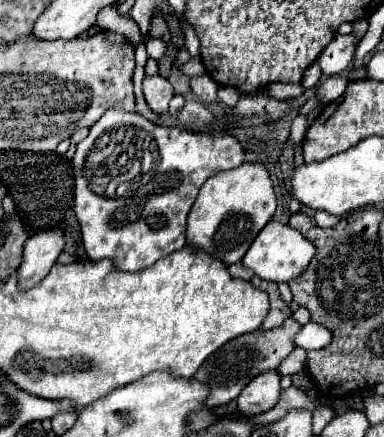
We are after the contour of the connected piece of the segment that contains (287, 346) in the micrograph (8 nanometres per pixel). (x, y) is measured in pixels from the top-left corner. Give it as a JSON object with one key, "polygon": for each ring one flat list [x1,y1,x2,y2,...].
{"polygon":[[295,318,285,320,285,324,273,328,273,330,255,330,251,334,243,334,235,340,231,340,229,344,221,346,221,350,217,350,213,356,209,356,209,360,205,360,205,364,197,370,197,374,193,376,195,380,201,380,205,384,209,384,211,388,211,396,207,400,207,406,221,406,227,404,231,400,235,400,239,396,239,392,261,372,267,370,277,370,279,364,295,350,293,344,293,336,301,330,301,324]]}

